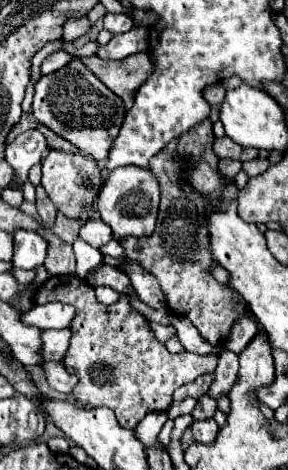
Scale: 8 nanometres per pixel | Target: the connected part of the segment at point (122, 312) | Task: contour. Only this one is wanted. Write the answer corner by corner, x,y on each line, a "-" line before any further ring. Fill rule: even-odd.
56,275
38,287
34,303
42,305
56,301
70,303
76,309
70,323
70,347
62,359
62,365
78,377
78,383
72,389
74,399
82,407
110,407
122,427
136,427
150,411
166,411
172,403
172,393
180,385
190,383
204,373
214,373
218,365
216,355
186,353
172,355
170,359
170,351
156,341
148,319
132,307
126,293
122,293
116,303
102,305
84,279
76,275

